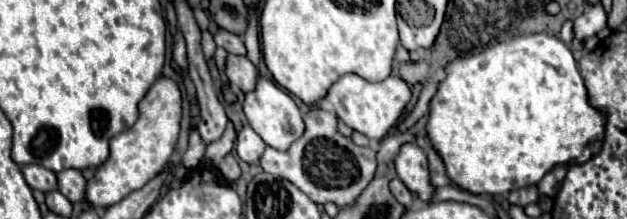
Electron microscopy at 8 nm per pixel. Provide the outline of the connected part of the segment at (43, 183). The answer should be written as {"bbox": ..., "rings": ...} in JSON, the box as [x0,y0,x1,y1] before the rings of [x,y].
{"bbox":[22,164,56,192],"rings":[[[28,164],[22,168],[22,174],[24,174],[24,180],[30,188],[34,190],[42,190],[42,192],[50,192],[50,190],[56,190],[56,174],[44,166],[38,166],[38,164]]]}

